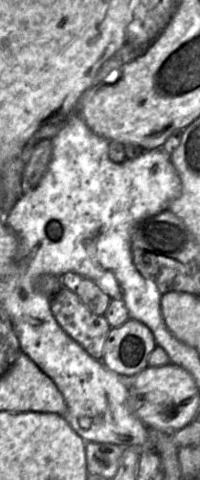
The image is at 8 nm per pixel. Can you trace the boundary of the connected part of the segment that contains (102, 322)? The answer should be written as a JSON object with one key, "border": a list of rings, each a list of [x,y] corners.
{"border":[[[62,287],[51,298],[51,312],[60,327],[95,360],[101,360],[111,330],[103,315],[96,315],[71,290]]]}

